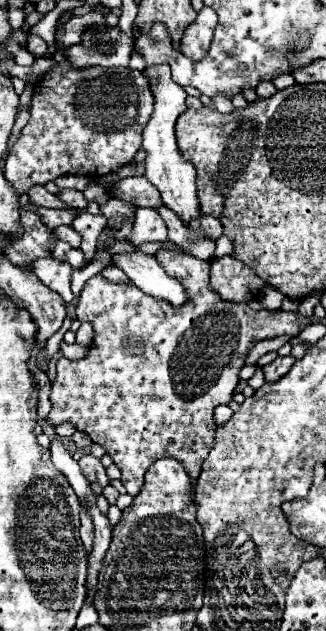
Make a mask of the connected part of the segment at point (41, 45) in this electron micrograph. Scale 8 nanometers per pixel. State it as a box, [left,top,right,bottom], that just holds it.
[26,36,48,56]

